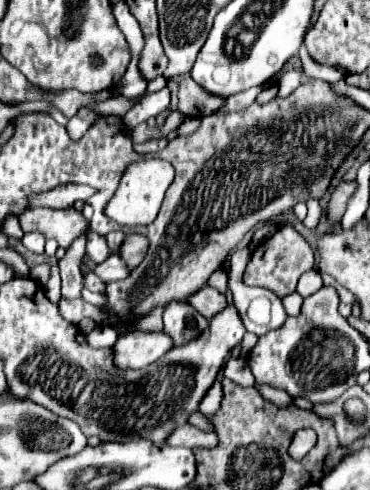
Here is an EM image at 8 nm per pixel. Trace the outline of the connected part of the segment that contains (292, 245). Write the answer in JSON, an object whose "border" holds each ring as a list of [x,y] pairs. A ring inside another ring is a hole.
{"border":[[[288,224],[280,226],[278,232],[266,240],[264,244],[260,244],[244,270],[244,282],[246,286],[260,286],[260,288],[268,288],[274,294],[278,294],[278,298],[284,298],[286,294],[292,294],[296,290],[298,278],[308,272],[314,266],[314,250],[308,246],[308,242]]]}

